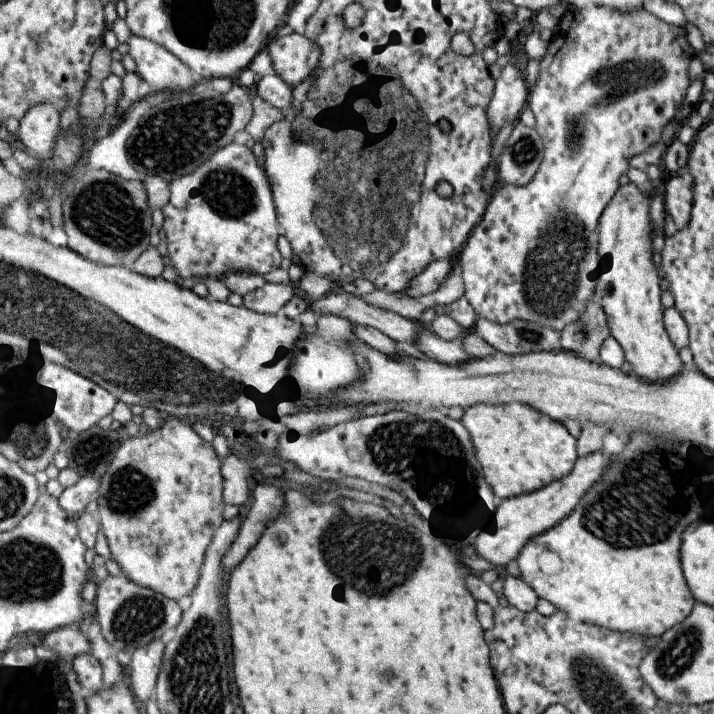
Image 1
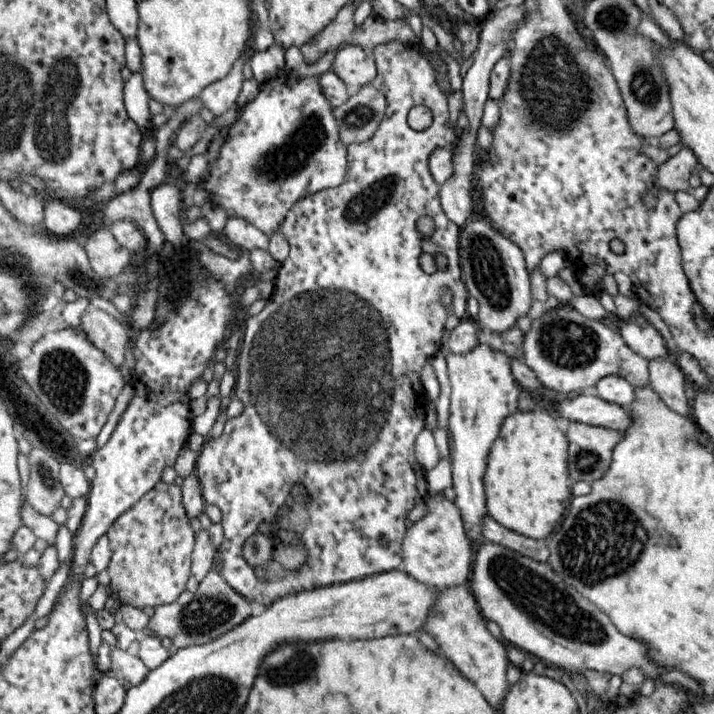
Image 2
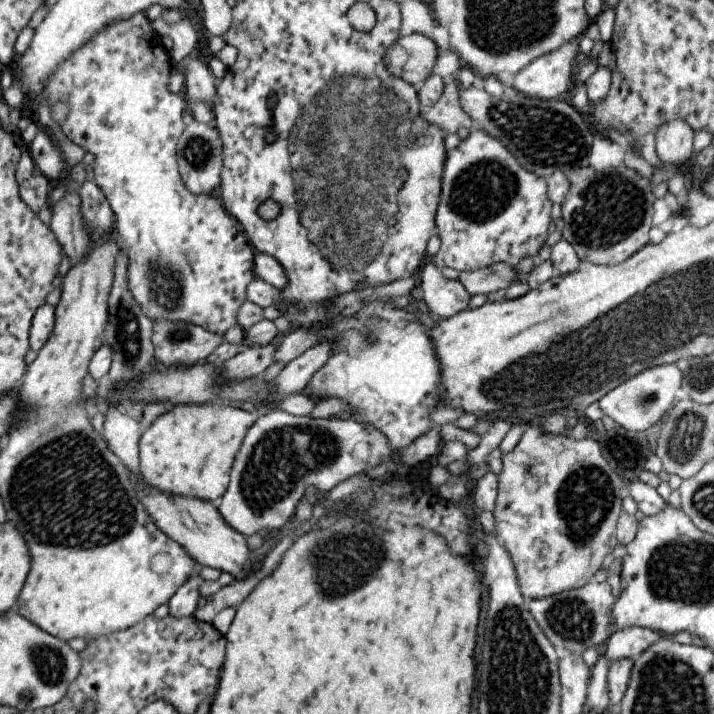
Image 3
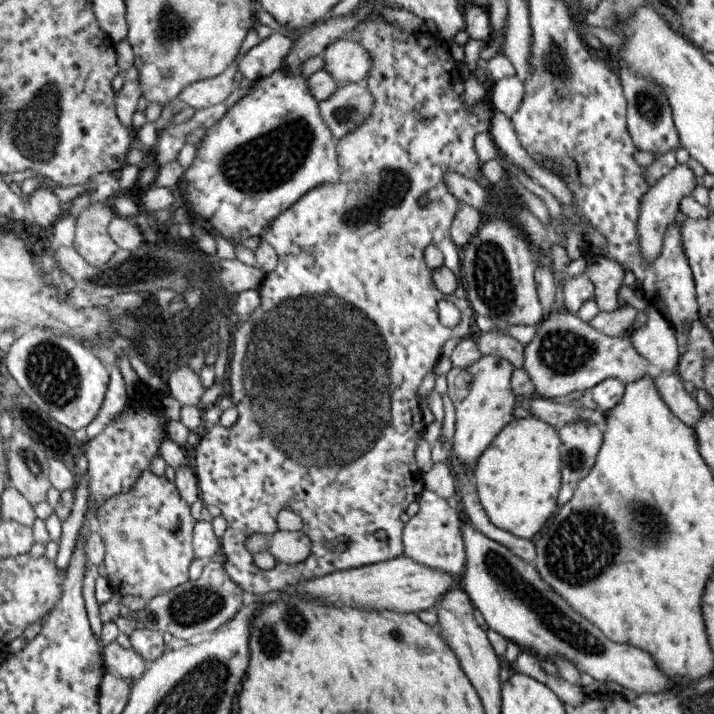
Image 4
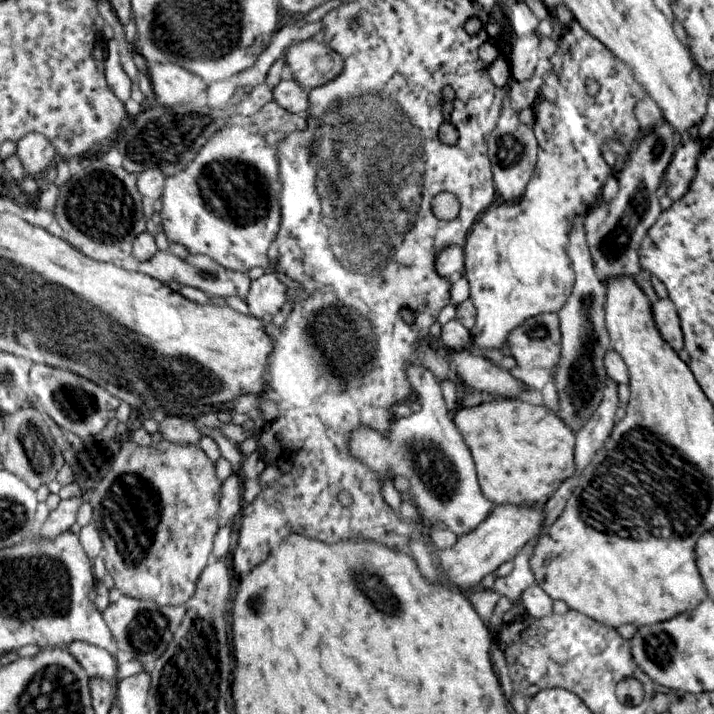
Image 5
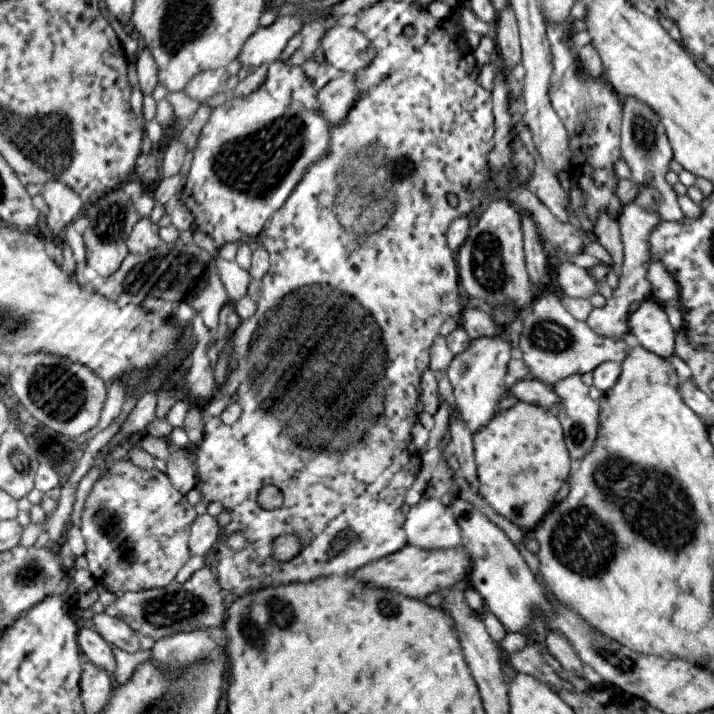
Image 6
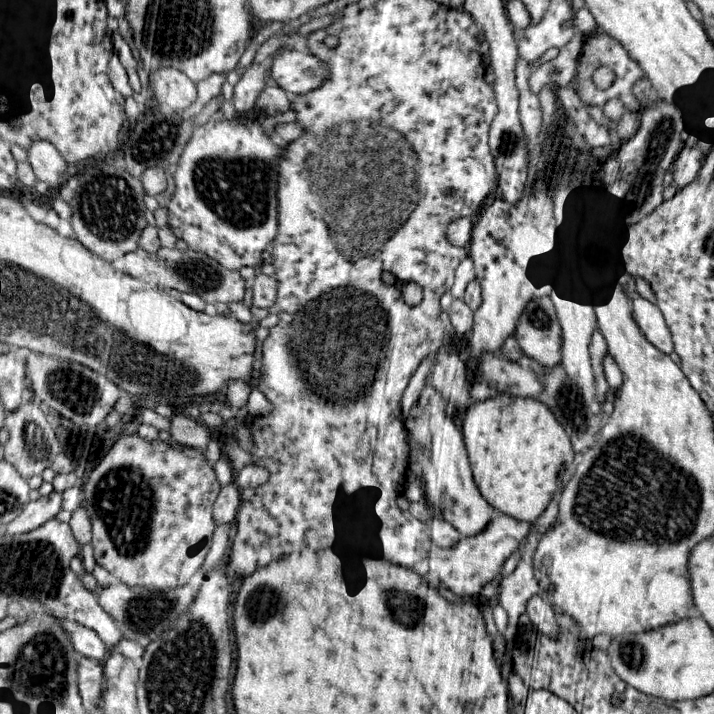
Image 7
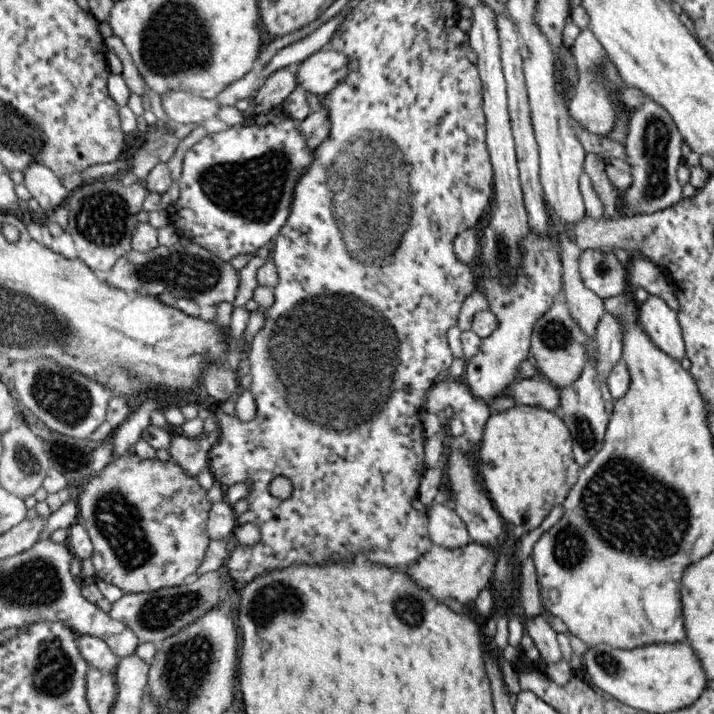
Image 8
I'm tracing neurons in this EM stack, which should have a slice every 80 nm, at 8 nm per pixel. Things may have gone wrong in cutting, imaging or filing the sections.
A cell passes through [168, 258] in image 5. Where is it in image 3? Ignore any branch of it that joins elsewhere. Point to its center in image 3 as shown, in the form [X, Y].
[490, 280]

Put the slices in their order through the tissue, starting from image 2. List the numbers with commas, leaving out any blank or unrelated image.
2, 4, 6, 8, 7, 5, 3, 1

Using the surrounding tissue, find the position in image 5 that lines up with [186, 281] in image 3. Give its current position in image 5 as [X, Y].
[527, 278]

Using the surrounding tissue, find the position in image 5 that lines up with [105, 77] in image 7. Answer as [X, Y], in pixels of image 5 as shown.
[104, 81]

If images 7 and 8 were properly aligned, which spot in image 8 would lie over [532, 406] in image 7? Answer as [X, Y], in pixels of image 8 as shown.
[544, 413]

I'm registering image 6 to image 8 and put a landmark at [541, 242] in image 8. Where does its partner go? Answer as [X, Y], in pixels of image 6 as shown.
[530, 248]

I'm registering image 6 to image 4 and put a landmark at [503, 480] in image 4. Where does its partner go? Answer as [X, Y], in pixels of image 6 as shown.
[506, 466]

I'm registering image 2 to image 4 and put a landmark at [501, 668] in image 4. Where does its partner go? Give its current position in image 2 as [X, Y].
[513, 674]

